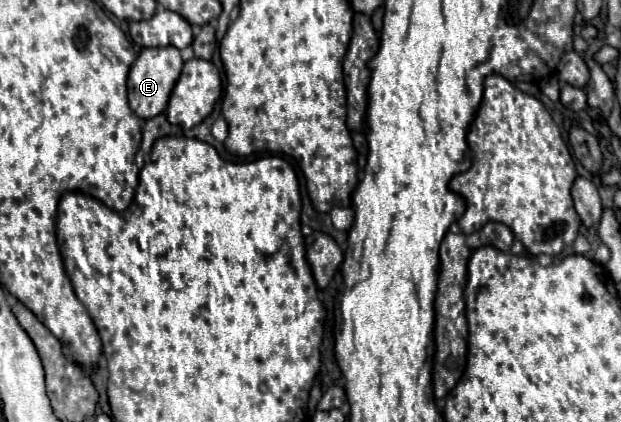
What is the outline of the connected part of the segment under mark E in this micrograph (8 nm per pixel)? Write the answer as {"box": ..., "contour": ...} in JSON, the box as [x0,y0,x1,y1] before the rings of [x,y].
{"box":[128,45,184,119],"contour":[[[172,45],[146,47],[140,51],[136,63],[130,67],[130,73],[128,73],[128,101],[140,119],[156,117],[166,109],[168,99],[170,99],[170,91],[172,91],[176,79],[180,77],[182,65],[184,65],[184,61],[180,57],[180,51]]]}

